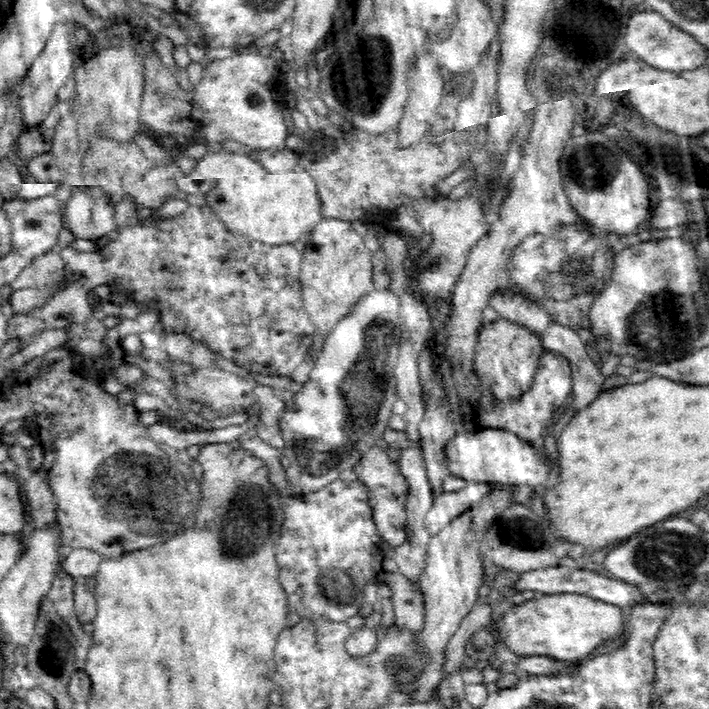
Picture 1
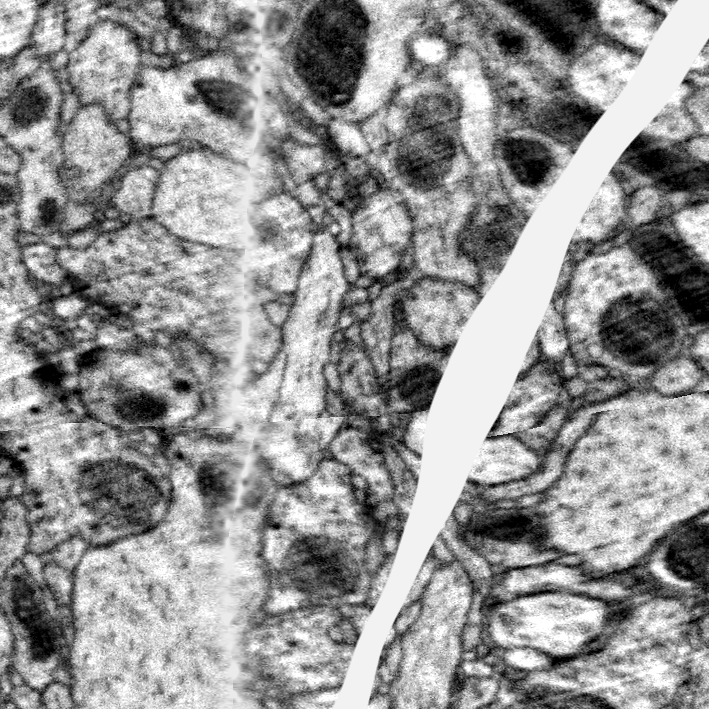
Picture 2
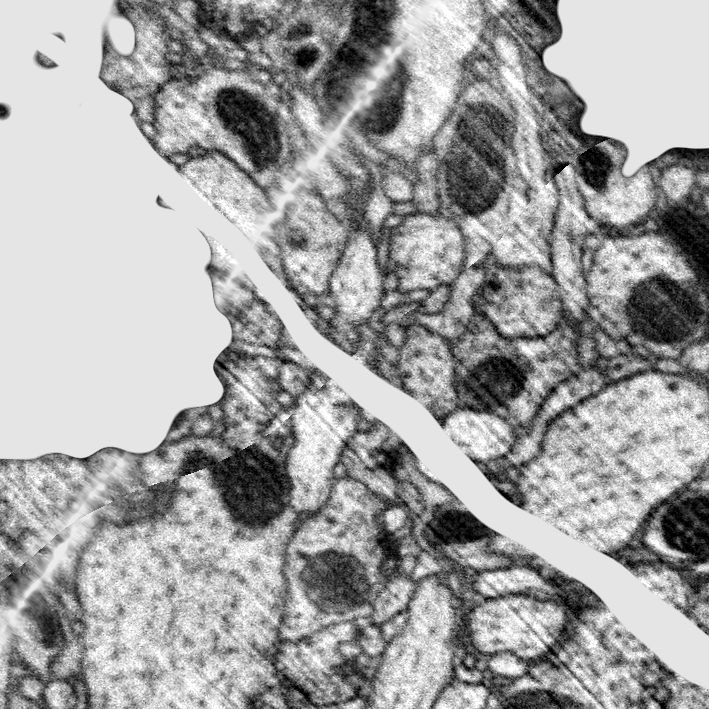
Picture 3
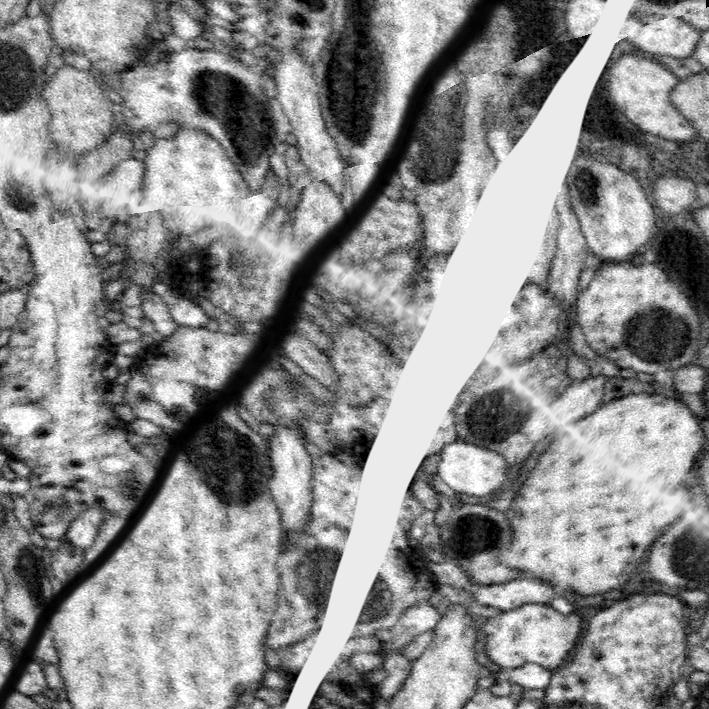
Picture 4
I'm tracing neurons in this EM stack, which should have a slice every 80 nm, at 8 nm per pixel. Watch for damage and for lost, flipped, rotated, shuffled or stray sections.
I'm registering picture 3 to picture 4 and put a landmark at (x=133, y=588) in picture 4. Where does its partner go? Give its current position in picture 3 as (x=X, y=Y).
(x=155, y=603)

